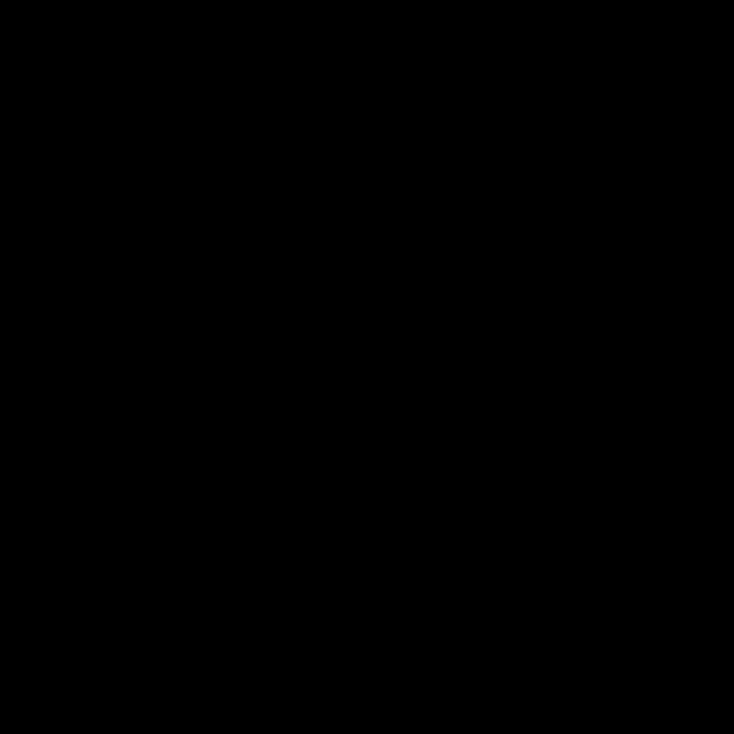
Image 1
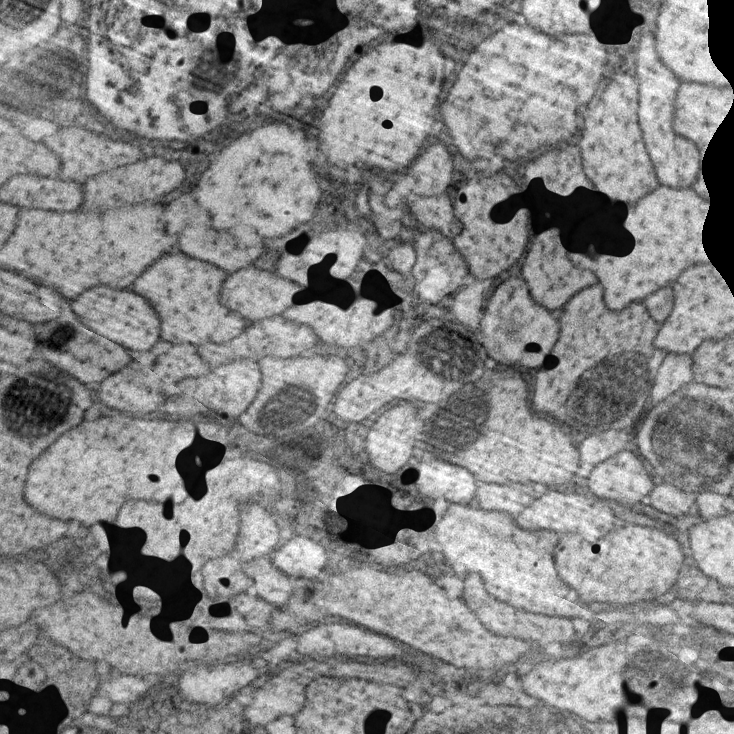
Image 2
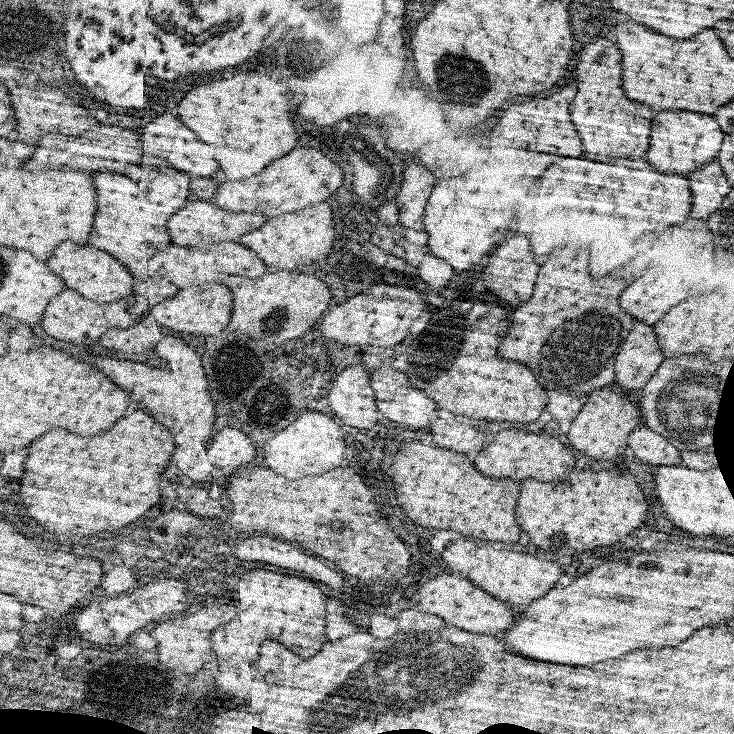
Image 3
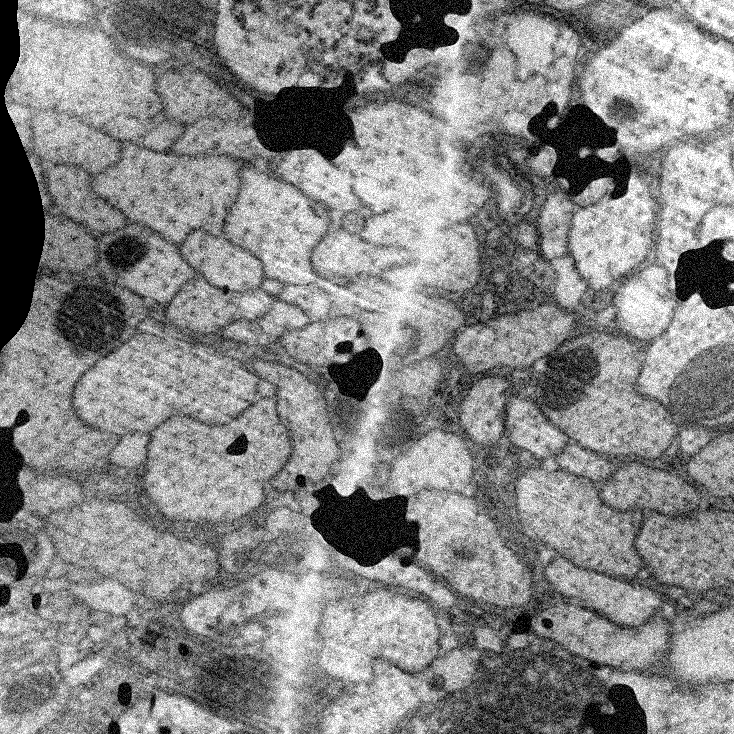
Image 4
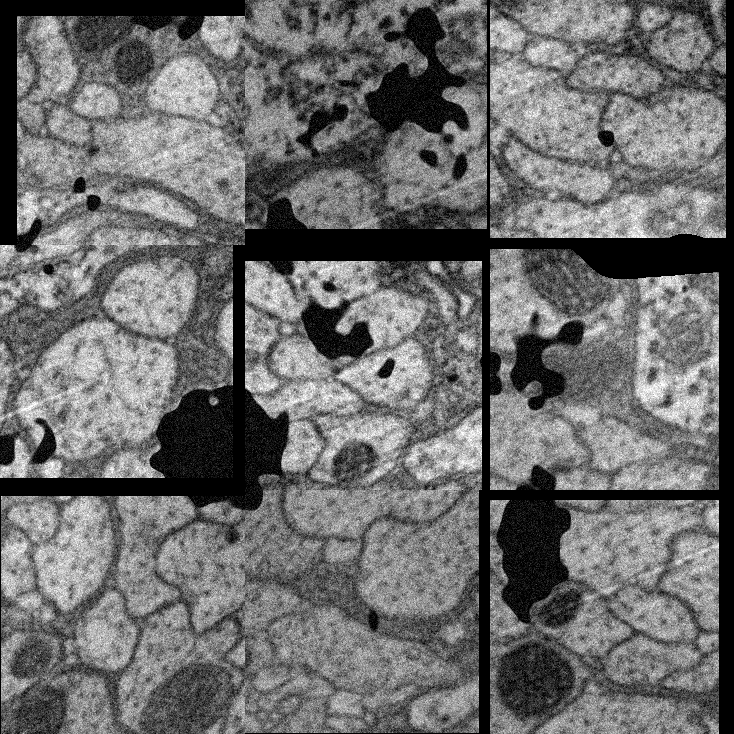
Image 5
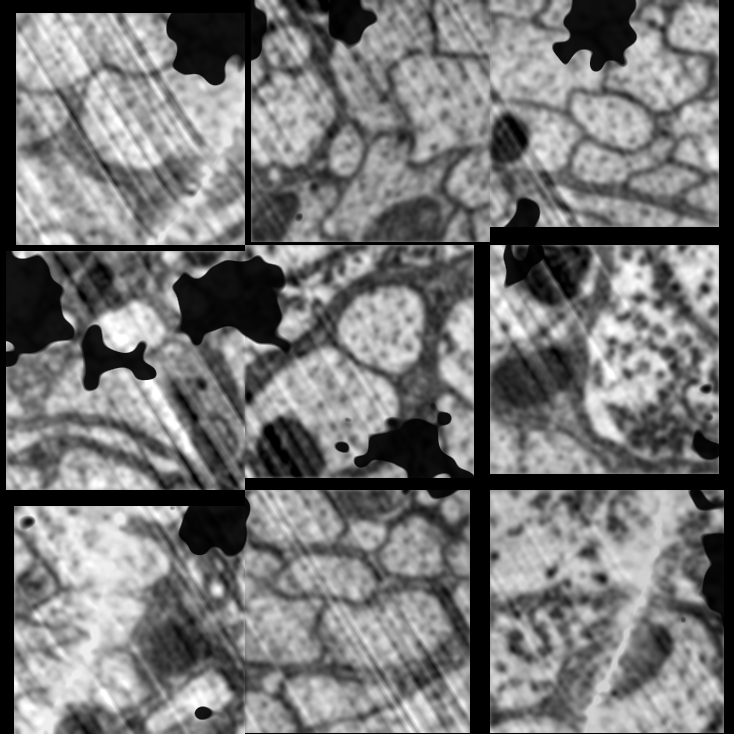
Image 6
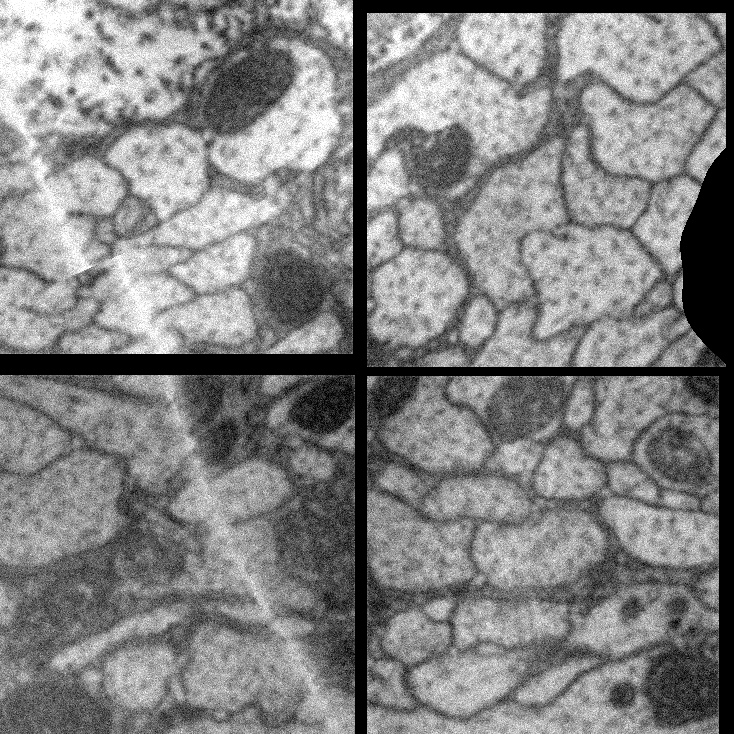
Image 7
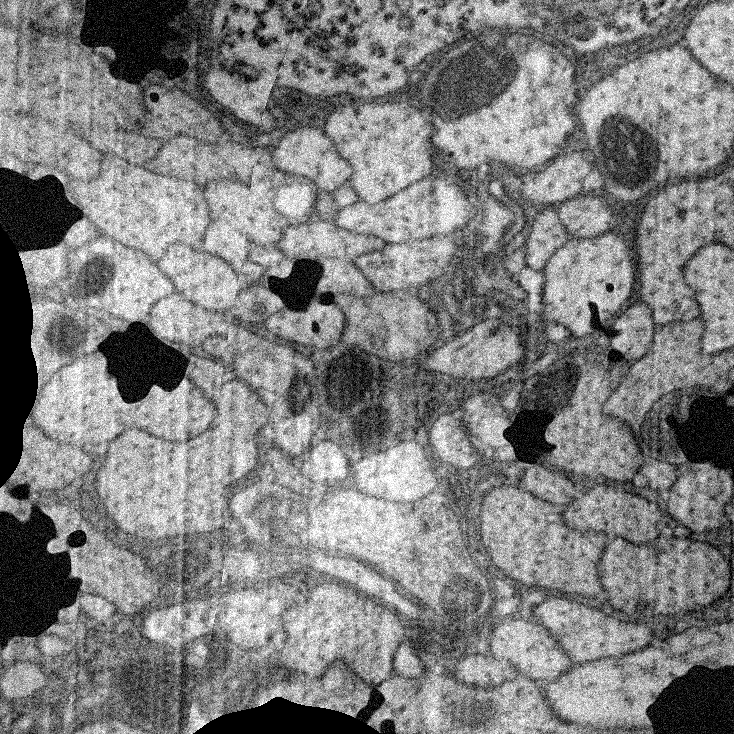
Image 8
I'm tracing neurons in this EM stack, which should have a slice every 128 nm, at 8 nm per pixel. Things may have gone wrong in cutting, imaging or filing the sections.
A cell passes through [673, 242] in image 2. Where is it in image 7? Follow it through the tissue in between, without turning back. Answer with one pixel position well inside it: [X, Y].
[583, 274]

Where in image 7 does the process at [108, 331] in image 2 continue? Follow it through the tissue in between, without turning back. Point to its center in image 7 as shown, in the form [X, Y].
[15, 297]

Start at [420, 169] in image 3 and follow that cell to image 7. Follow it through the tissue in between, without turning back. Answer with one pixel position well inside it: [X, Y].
[380, 241]

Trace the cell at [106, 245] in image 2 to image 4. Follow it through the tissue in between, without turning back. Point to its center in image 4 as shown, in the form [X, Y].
[175, 194]

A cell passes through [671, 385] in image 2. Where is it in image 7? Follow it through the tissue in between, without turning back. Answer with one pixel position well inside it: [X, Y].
[580, 412]

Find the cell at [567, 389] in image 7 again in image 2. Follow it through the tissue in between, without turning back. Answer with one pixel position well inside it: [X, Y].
[599, 378]

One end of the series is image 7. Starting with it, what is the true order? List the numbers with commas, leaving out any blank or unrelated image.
7, 6, 8, 3, 4, 5, 2

